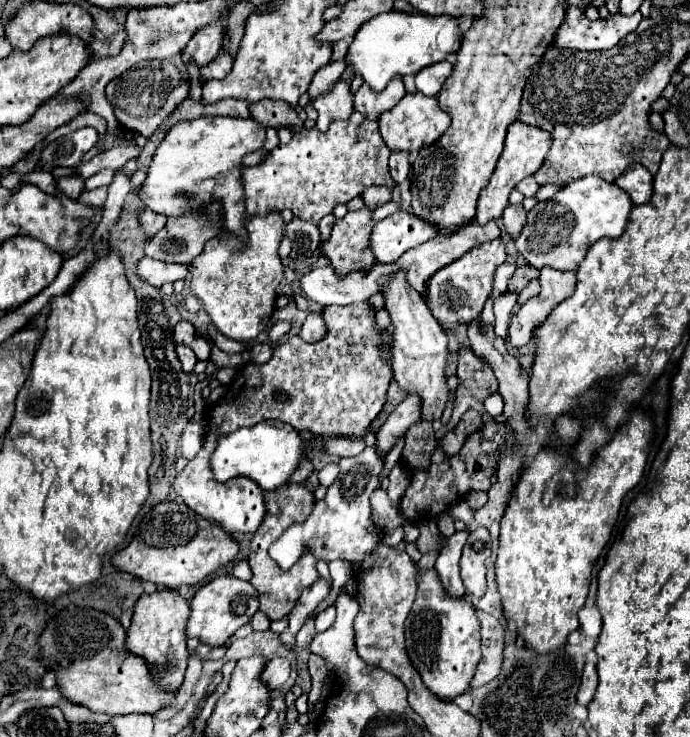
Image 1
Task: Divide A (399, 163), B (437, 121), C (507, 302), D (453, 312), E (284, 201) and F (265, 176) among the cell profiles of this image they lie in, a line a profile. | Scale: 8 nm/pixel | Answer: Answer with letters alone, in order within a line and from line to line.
A
B
C
D
E F

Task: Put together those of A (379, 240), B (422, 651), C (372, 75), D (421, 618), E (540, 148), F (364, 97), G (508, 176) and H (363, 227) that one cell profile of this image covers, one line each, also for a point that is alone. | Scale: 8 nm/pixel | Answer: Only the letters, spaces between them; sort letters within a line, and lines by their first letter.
A
B D
C
E G
F
H

